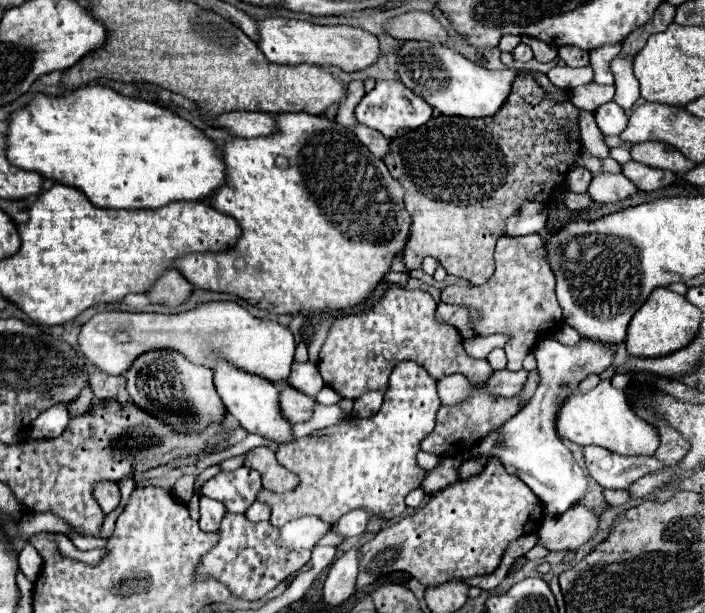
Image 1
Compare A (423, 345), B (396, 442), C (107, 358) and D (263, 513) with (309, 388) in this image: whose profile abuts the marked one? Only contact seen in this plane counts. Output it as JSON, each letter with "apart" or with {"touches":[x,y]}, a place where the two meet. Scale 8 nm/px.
{"A":{"touches":[321,375]},"B":"apart","C":{"touches":[290,372]},"D":"apart"}

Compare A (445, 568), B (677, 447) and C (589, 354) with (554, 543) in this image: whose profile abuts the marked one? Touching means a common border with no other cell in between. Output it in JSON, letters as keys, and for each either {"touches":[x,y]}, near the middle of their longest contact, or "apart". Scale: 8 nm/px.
{"A":{"touches":[539,525]},"B":"apart","C":{"touches":[562,513]}}

